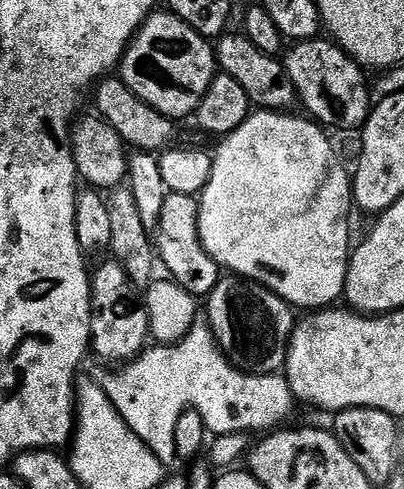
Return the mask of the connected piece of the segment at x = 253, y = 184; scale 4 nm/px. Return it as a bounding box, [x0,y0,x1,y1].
[198,109,354,311]

